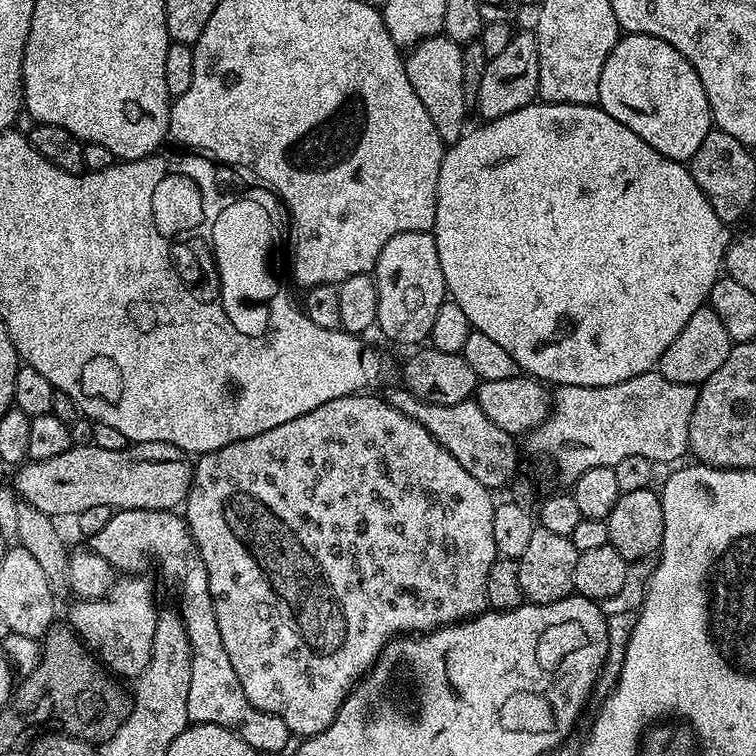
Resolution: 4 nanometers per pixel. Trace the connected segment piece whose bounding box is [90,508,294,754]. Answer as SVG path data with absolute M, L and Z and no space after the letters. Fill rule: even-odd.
M121 508L113 511L110 522L106 522L98 534L90 537L90 548L106 558L106 562L110 562L117 573L147 573L148 563L153 560L170 583L180 584L178 611L186 626L186 638L190 638L192 647L190 694L186 698L186 710L191 723L222 726L238 734L238 738L242 738L242 742L246 742L258 754L280 752L288 743L293 743L294 737L286 722L282 722L278 714L255 708L250 698L246 698L246 690L242 690L242 682L238 682L234 666L230 666L230 654L226 654L226 646L222 646L222 630L218 630L218 618L214 614L206 566L183 515L172 510L163 512Z

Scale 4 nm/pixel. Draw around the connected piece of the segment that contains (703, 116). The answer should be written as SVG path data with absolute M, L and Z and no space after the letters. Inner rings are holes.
M650 34L621 35L606 58L606 66L602 66L598 94L599 107L610 118L622 122L626 130L634 130L642 142L671 160L691 161L698 146L702 146L702 138L714 128L712 107L694 66L670 42Z

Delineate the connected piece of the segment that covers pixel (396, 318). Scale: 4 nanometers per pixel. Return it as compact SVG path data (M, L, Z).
M432 232L394 234L382 246L374 275L378 286L378 332L396 344L423 345L431 337L434 318L446 299L435 235Z

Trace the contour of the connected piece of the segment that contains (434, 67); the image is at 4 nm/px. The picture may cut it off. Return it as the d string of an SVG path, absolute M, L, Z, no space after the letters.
M443 34L431 36L415 44L407 53L404 65L406 78L410 78L410 86L414 86L414 94L426 106L426 114L430 114L430 122L434 122L434 130L451 146L459 142L466 131L464 119L470 112L470 97L464 93L462 82L463 47Z

